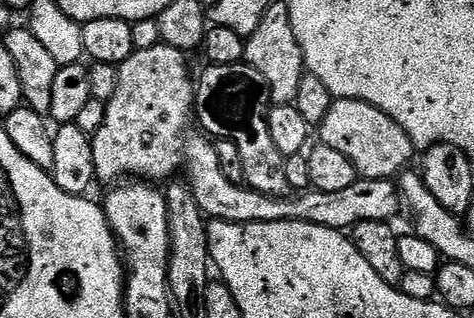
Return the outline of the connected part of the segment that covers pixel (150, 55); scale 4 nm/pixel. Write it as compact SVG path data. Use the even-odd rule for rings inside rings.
M162 43L134 49L119 66L119 84L115 87L115 95L105 102L107 116L103 119L103 127L92 134L98 182L117 183L129 178L162 183L185 165L185 173L189 176L187 184L206 218L244 225L252 221L302 221L349 231L364 221L392 222L393 216L402 212L398 186L389 179L359 179L344 191L319 191L310 187L288 197L272 197L227 179L219 163L216 144L196 128L192 129L195 125L195 81L189 78L189 65L185 61L188 61L186 54Z

